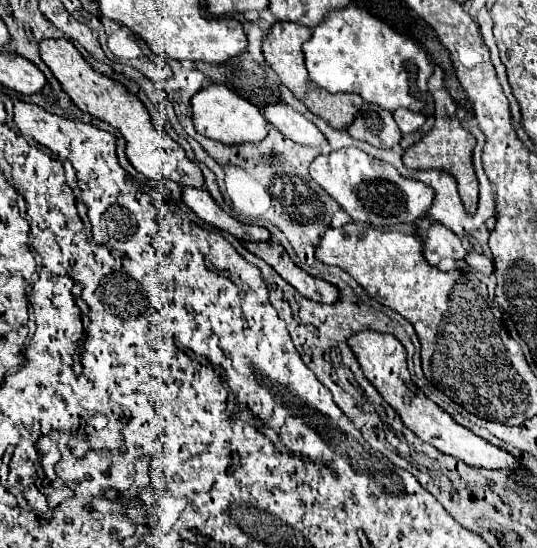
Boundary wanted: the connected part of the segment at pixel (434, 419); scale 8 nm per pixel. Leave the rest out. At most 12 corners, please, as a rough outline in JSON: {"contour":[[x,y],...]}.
{"contour":[[393,334],[347,344],[365,378],[423,442],[469,466],[519,462],[457,424],[411,382]]}

